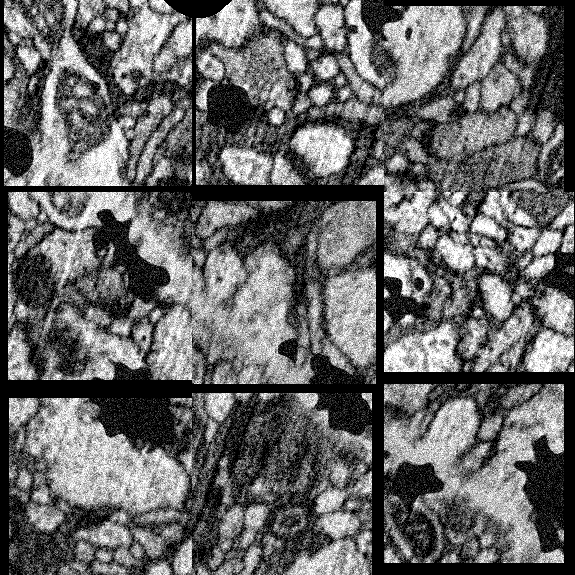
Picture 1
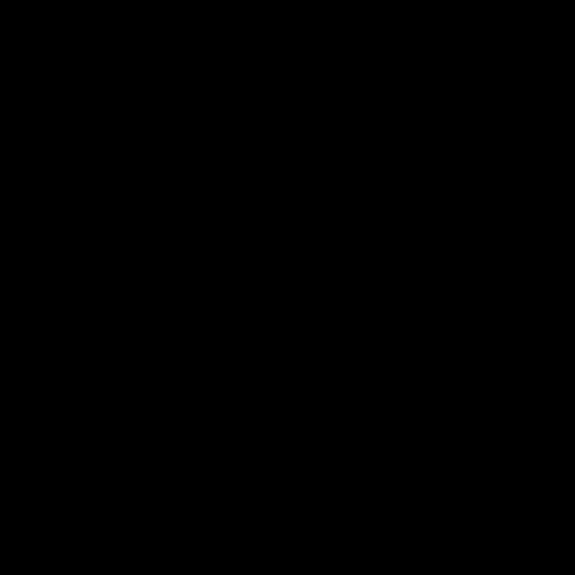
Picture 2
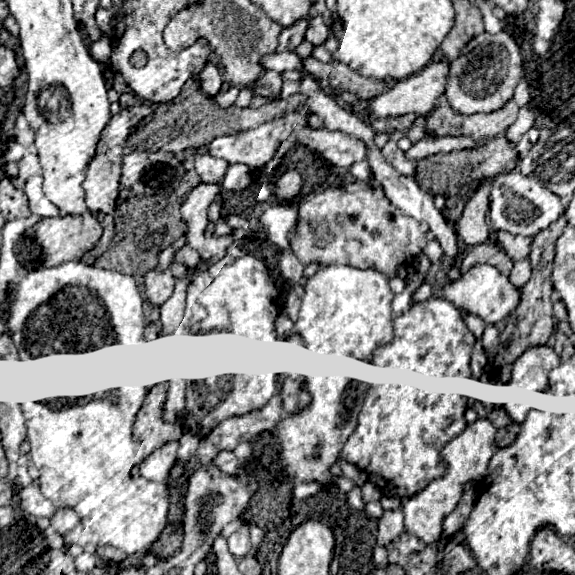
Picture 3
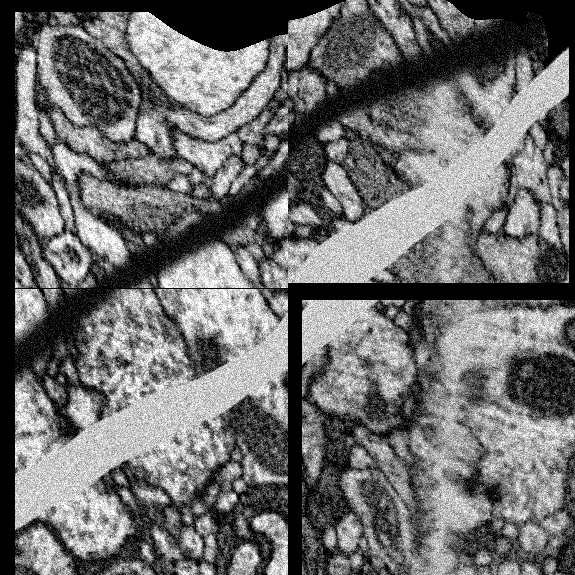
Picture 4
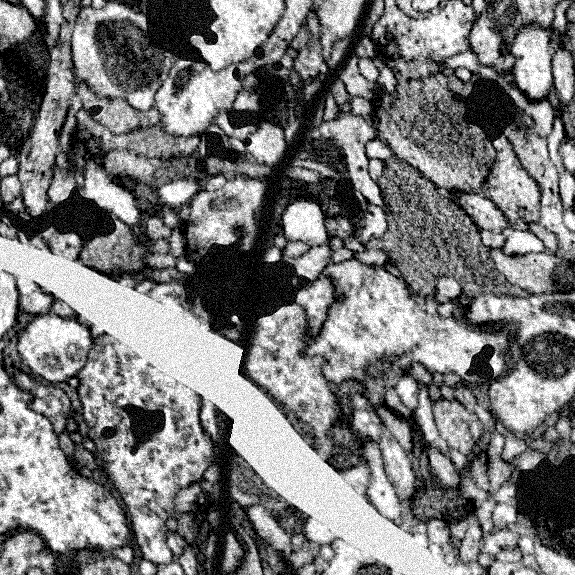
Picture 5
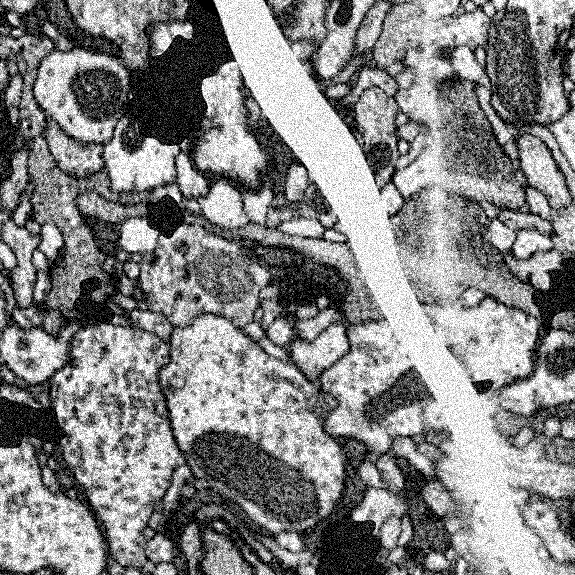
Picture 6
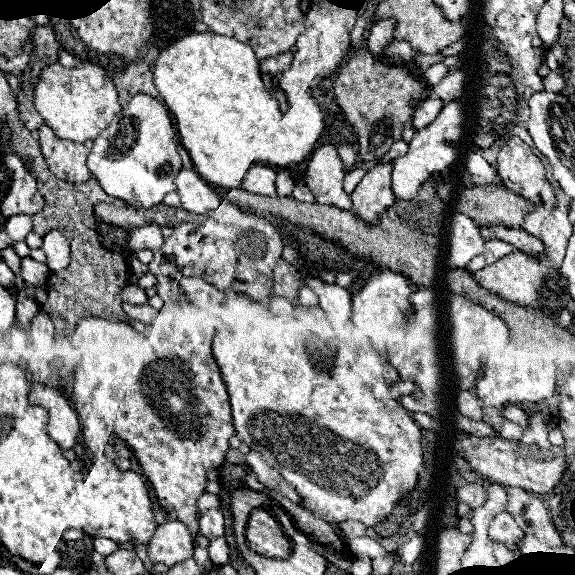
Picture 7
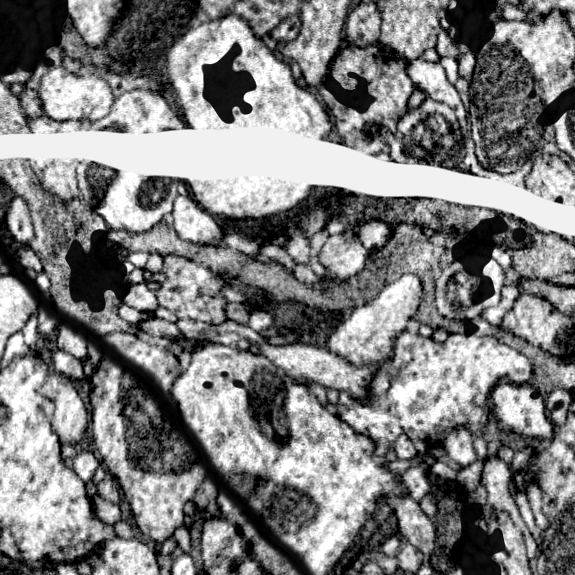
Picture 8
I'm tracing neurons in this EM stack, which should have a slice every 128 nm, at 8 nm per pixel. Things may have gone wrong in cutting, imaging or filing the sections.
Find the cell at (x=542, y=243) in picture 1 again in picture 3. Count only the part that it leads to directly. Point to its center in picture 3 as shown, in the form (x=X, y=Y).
(x=520, y=272)

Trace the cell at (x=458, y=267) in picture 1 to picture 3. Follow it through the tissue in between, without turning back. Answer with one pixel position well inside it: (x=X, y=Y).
(x=359, y=171)

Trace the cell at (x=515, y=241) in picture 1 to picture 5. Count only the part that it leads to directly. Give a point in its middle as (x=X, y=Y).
(x=65, y=247)

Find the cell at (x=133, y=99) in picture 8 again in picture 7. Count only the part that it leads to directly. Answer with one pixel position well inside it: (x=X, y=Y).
(x=136, y=159)

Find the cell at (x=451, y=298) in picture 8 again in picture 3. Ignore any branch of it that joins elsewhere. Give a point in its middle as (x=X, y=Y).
(x=66, y=105)

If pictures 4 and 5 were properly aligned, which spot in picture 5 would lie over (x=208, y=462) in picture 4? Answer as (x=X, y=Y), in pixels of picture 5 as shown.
(x=191, y=467)

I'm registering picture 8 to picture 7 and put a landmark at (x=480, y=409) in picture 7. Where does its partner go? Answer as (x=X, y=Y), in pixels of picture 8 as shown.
(x=482, y=455)

